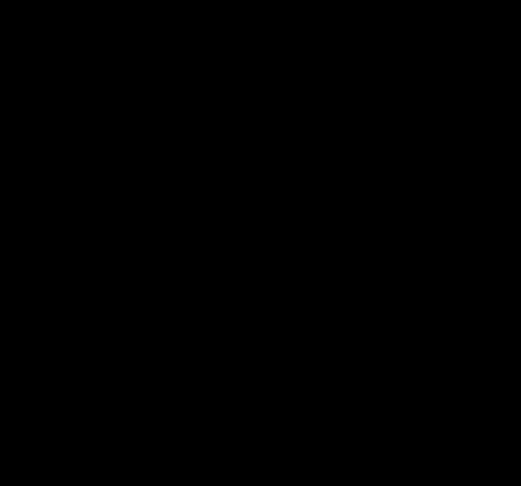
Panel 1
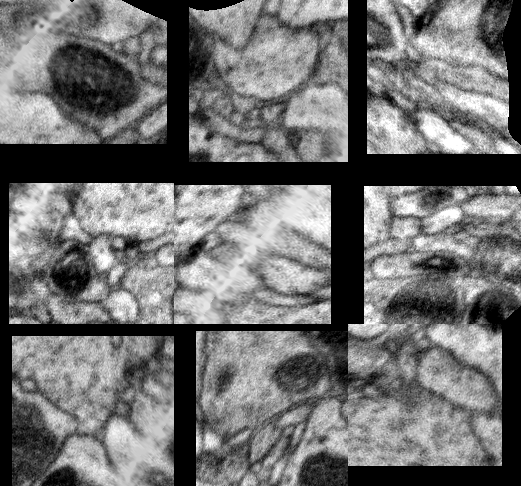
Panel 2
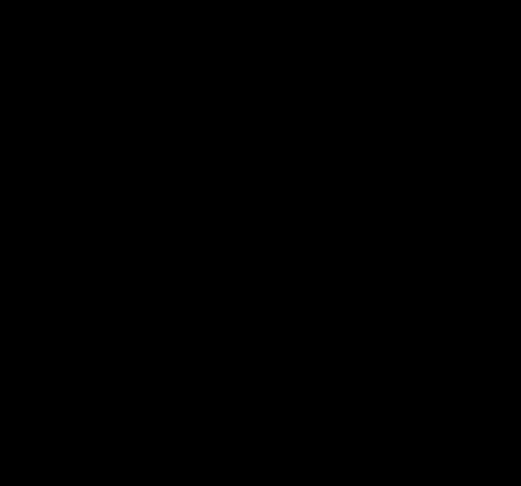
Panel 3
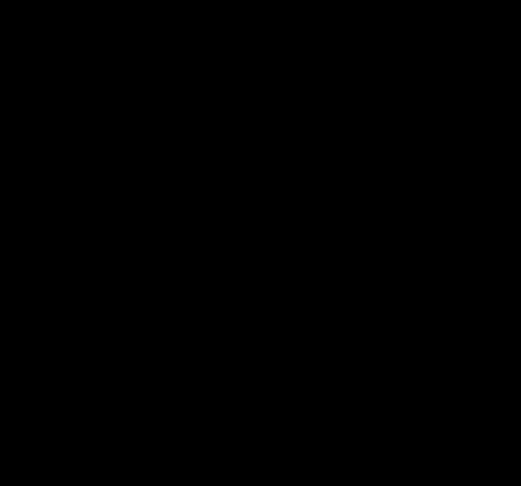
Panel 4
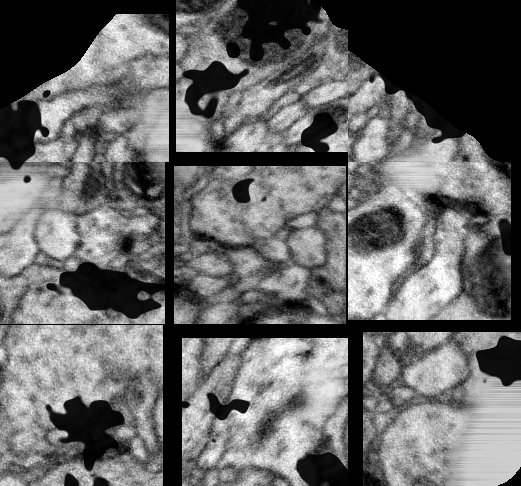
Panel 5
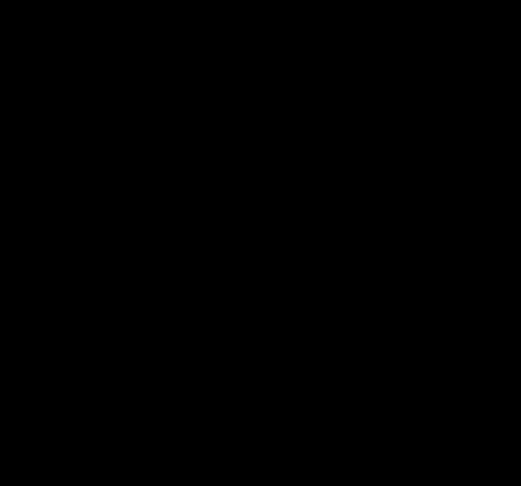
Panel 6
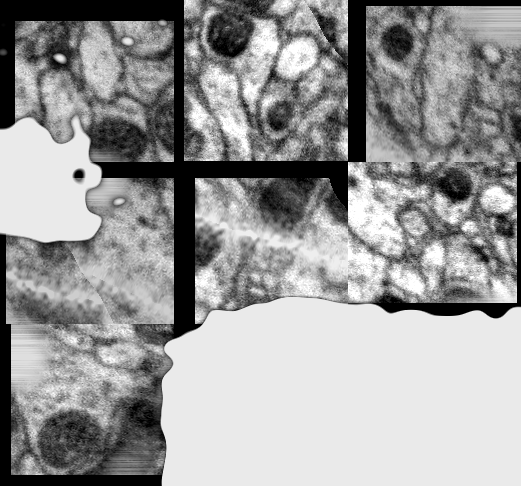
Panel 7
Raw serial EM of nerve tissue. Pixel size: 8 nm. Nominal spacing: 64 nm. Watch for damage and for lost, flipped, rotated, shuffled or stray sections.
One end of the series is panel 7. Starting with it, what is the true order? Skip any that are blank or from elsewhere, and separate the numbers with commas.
7, 2, 5

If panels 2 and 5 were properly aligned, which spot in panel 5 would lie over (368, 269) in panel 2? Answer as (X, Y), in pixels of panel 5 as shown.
(239, 109)

